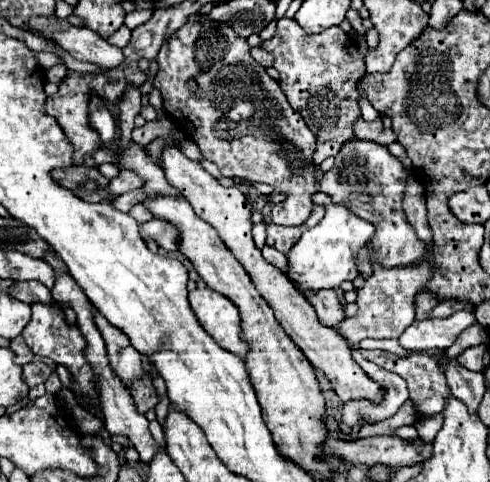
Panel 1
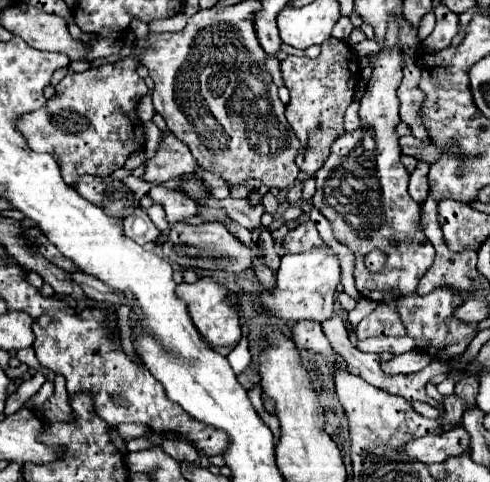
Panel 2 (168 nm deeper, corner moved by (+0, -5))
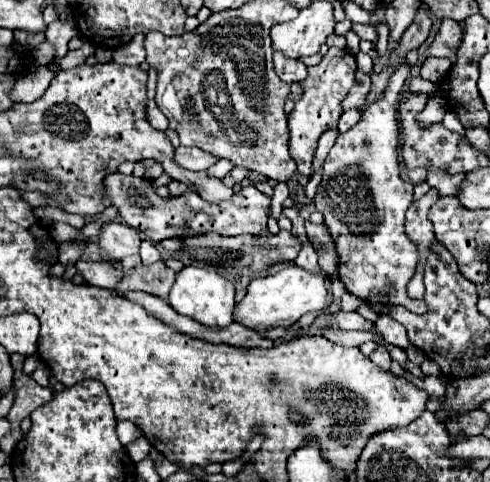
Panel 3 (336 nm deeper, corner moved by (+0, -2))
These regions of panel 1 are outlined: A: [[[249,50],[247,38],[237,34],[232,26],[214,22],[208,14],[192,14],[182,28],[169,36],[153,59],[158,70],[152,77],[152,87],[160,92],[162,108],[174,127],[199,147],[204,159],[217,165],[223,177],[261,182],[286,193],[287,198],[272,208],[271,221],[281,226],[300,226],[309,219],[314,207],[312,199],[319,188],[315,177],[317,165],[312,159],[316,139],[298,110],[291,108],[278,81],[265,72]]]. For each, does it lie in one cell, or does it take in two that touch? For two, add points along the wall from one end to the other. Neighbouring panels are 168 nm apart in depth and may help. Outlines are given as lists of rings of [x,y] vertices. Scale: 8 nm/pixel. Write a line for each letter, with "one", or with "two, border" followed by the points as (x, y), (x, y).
A: one

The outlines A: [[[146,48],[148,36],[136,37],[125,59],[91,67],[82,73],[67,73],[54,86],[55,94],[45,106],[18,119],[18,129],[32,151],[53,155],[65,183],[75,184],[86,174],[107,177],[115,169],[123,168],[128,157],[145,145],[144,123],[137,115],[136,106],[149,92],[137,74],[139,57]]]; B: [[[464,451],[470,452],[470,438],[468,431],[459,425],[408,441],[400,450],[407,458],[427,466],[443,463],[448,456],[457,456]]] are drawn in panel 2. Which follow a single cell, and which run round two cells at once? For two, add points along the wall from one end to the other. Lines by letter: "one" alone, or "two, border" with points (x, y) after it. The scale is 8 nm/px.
A: one
B: one

